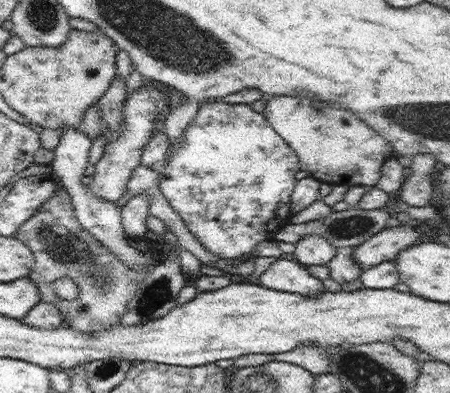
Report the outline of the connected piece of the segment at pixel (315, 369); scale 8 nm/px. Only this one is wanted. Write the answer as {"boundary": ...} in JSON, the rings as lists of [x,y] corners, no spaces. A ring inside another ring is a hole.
{"boundary":[[[314,343],[302,345],[287,353],[272,353],[271,359],[300,365],[314,376],[327,372],[330,364],[330,356],[326,348]]]}

